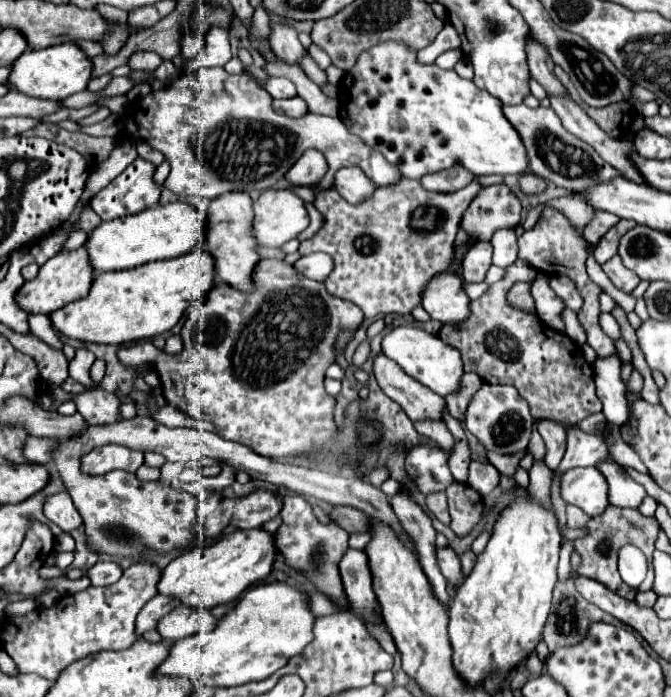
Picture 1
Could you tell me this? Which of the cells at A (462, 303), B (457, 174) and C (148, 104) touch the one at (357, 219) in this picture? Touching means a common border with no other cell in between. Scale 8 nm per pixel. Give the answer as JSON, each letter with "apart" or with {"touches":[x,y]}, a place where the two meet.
{"A":{"touches":[426,286]},"B":{"touches":[444,192]},"C":{"touches":[390,184]}}

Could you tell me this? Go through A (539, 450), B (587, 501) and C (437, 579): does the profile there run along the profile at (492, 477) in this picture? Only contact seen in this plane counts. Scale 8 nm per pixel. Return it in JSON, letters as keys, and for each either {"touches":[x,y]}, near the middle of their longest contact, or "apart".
{"A":"apart","B":"apart","C":"apart"}

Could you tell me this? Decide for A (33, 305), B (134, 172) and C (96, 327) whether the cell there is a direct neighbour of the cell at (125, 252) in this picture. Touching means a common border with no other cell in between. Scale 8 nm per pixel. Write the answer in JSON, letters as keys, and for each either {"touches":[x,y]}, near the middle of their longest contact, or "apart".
{"A":{"touches":[87,260]},"B":{"touches":[131,214]},"C":{"touches":[146,263]}}

